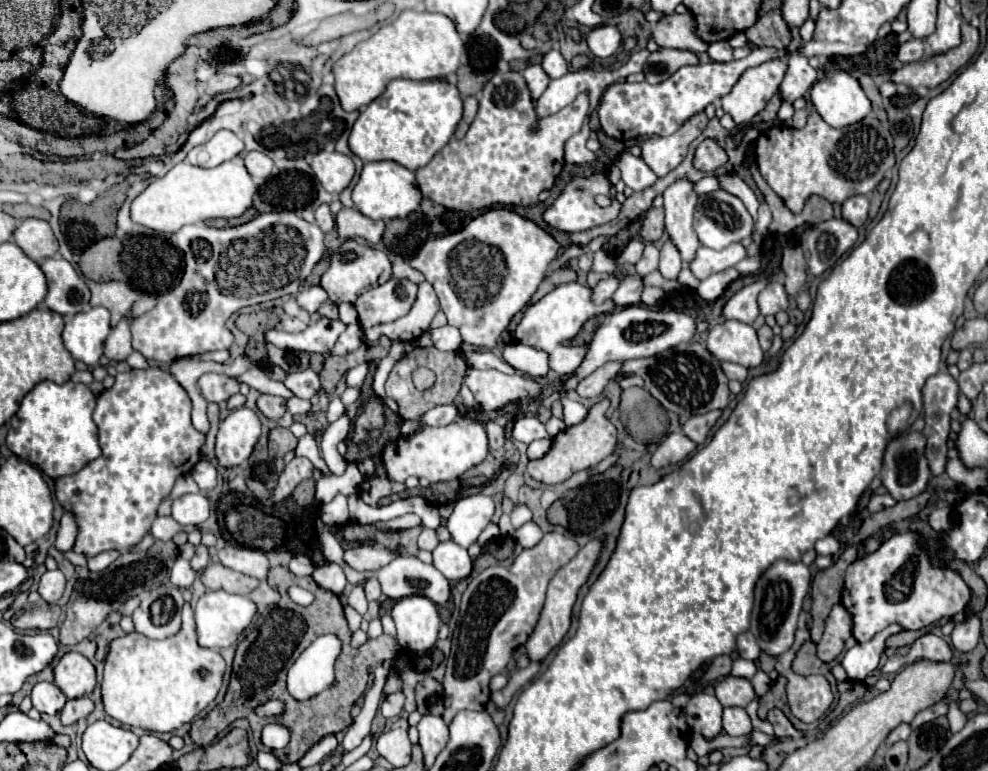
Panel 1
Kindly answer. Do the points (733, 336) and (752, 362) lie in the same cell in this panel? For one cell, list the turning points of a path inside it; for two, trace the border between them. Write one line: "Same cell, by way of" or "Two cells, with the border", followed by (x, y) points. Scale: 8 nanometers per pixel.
Same cell, by way of (747, 348)

